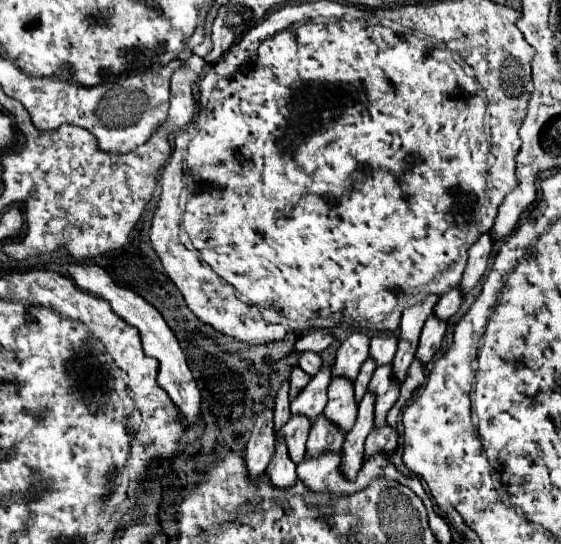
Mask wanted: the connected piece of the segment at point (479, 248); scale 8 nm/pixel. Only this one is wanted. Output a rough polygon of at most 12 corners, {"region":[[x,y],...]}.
{"region":[[484,233],[468,249],[460,281],[462,295],[472,291],[486,271],[494,239]]}

